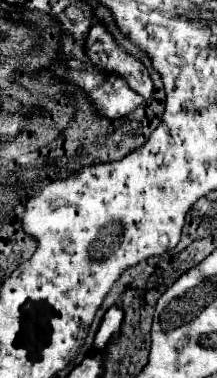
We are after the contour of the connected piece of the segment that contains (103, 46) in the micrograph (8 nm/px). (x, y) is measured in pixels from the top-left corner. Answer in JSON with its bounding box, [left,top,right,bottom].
[86,21,154,99]

